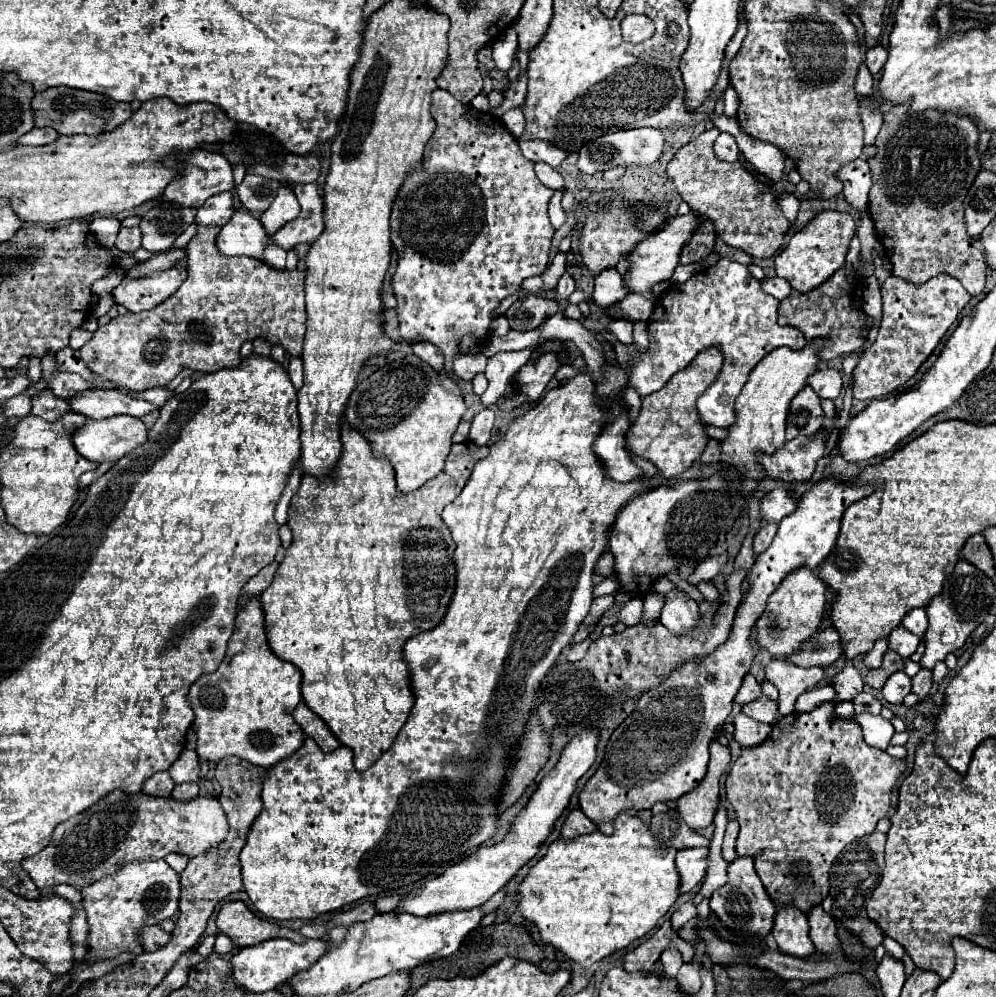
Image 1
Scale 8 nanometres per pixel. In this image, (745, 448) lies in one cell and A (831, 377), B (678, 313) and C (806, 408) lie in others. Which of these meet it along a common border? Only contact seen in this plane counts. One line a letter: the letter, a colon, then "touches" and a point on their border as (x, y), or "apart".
A: touches (812, 373)
B: touches (753, 368)
C: touches (788, 412)

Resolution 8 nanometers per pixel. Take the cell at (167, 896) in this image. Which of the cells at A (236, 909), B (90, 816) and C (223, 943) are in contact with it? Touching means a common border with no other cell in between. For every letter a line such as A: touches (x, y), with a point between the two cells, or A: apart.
A: apart
B: touches (120, 870)
C: apart

